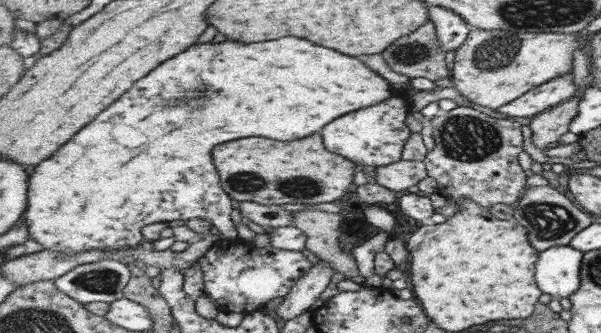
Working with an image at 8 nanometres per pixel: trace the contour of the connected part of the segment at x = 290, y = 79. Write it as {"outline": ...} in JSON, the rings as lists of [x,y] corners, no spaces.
{"outline":[[[286,37],[286,39],[276,39],[268,43],[238,43],[238,41],[224,41],[224,43],[201,43],[194,44],[188,48],[188,51],[176,55],[176,59],[170,59],[168,63],[162,63],[148,75],[148,79],[140,79],[124,99],[118,99],[108,111],[104,111],[98,119],[92,121],[92,127],[84,127],[80,131],[78,139],[72,139],[72,143],[66,143],[52,159],[46,159],[36,167],[32,179],[30,179],[30,199],[28,199],[28,209],[24,221],[28,224],[28,231],[32,238],[36,239],[44,246],[44,250],[56,252],[80,252],[84,250],[106,250],[108,258],[112,258],[114,252],[124,250],[128,246],[138,246],[144,241],[143,231],[147,225],[154,223],[165,223],[176,220],[186,222],[190,219],[204,219],[221,232],[222,239],[238,237],[238,229],[232,221],[232,213],[237,207],[237,202],[230,197],[222,187],[220,172],[214,165],[212,151],[216,145],[242,139],[242,137],[252,137],[252,135],[264,135],[270,139],[278,141],[292,141],[300,137],[310,137],[318,131],[322,131],[328,123],[334,119],[356,111],[364,107],[376,106],[384,100],[400,93],[390,85],[386,79],[382,79],[378,73],[374,73],[368,65],[364,65],[360,59],[314,45],[308,39],[298,39],[298,37]]]}

